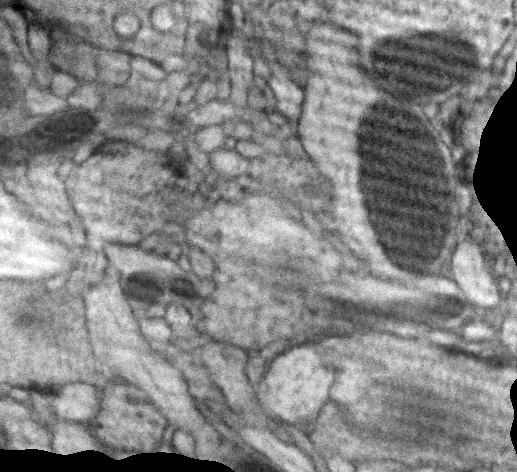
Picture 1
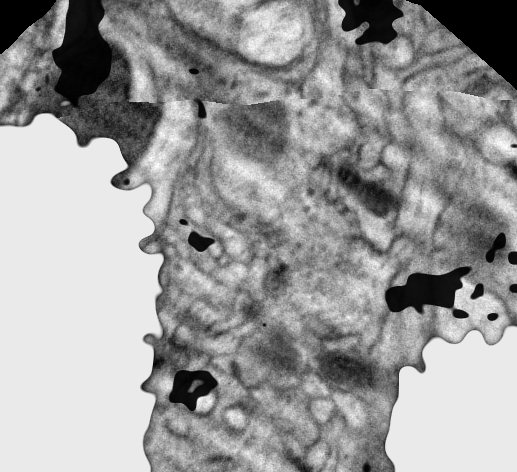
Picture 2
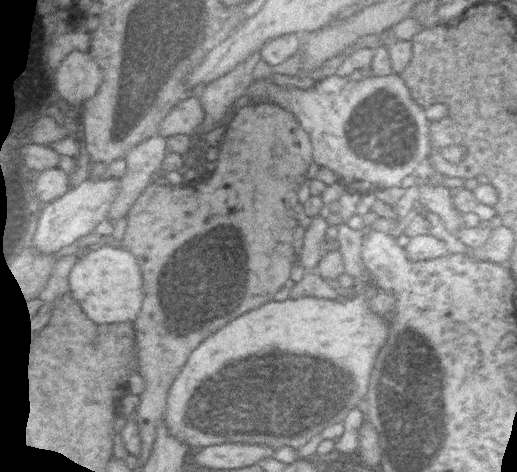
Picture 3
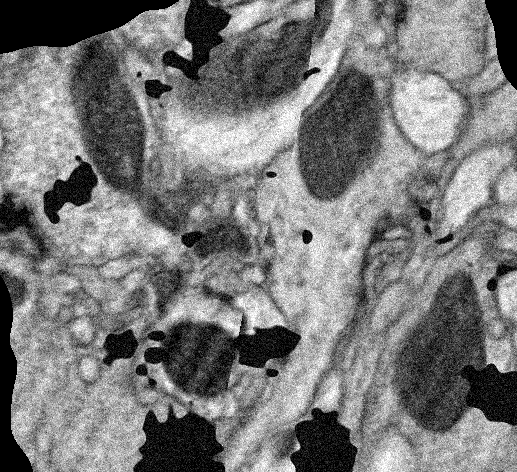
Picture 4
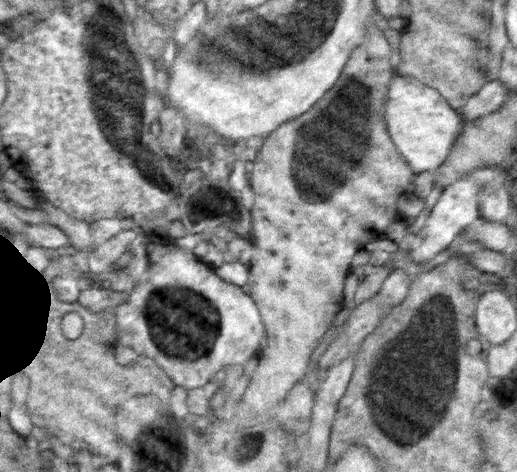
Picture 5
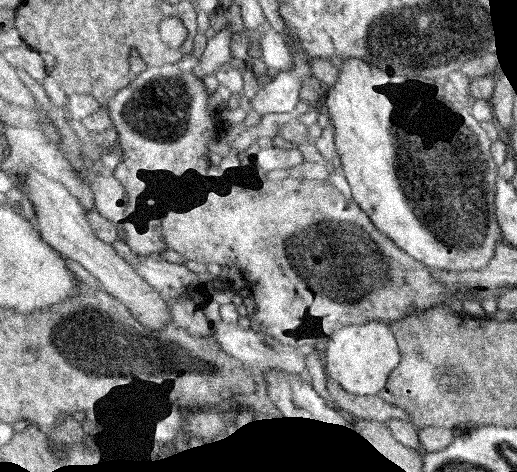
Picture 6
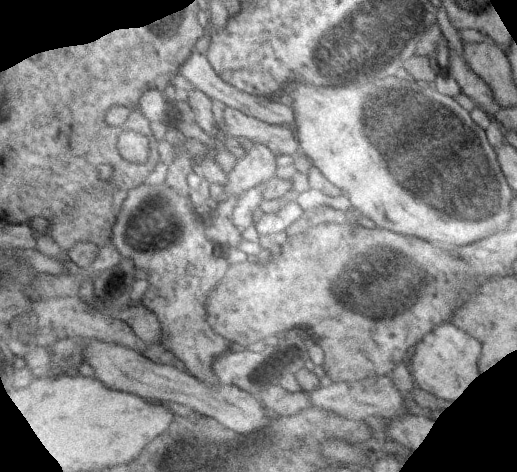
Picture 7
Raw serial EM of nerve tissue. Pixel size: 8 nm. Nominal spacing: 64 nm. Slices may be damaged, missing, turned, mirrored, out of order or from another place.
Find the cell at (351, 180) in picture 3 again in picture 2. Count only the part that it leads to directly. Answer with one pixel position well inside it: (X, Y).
(347, 298)

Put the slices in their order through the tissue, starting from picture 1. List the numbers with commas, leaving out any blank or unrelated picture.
1, 2, 7, 6, 3, 4, 5

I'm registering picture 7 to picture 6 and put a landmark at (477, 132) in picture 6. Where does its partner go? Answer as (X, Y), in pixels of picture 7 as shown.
(454, 107)

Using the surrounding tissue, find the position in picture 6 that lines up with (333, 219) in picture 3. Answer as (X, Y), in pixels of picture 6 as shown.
(259, 142)

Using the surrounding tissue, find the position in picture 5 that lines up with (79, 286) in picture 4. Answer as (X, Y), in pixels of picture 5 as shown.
(69, 242)

